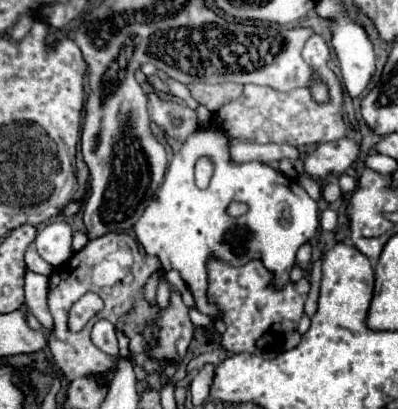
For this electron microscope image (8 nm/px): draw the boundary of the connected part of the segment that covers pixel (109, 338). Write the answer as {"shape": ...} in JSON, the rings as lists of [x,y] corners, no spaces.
{"shape":[[[96,321],[94,329],[92,329],[92,341],[98,349],[102,349],[108,355],[116,355],[120,357],[120,347],[118,347],[118,339],[116,339],[116,329],[112,327],[110,321]]]}

